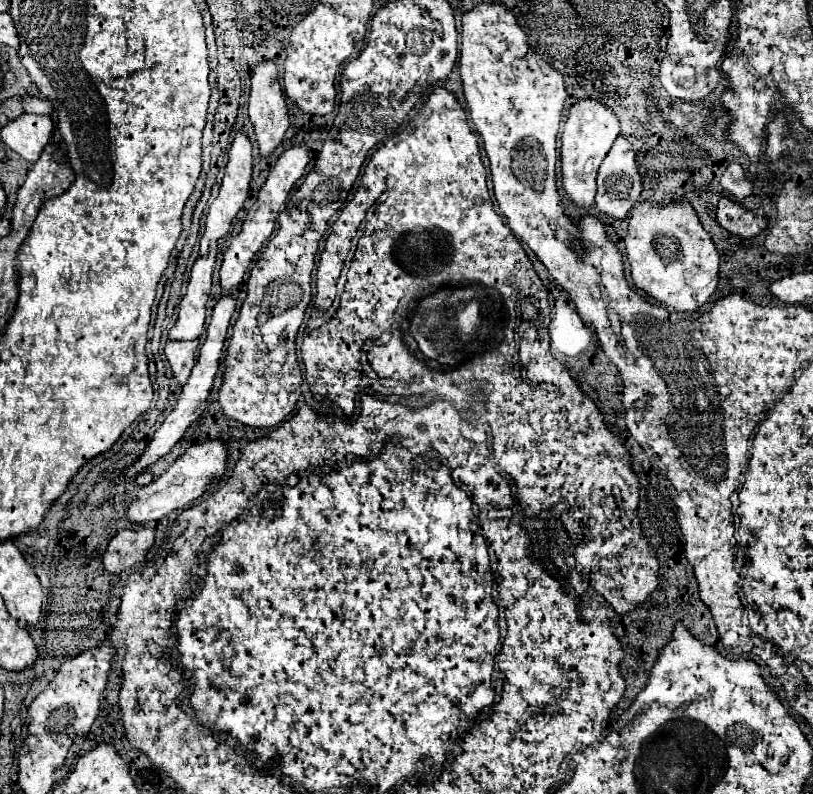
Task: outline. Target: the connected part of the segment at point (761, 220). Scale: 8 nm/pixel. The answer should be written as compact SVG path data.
M723 197L717 207L717 221L721 227L725 227L729 233L735 233L739 237L755 237L767 227L767 217L755 215L753 211L747 211L739 203Z

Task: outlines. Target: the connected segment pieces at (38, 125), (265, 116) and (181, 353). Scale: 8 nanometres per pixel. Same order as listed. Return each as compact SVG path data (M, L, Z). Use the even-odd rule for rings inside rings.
M21 115L1 129L1 139L7 147L19 153L25 161L35 163L41 151L53 137L53 121L47 115Z
M273 61L259 63L253 69L251 91L249 91L249 117L251 117L251 123L255 127L255 135L257 135L261 155L273 153L275 147L283 141L283 135L289 127L289 109L287 109L287 101L285 101L285 95L281 91L281 85L279 85L277 65Z
M199 339L195 341L167 341L165 355L173 369L173 377L179 385L183 385L195 365L195 351L199 347Z

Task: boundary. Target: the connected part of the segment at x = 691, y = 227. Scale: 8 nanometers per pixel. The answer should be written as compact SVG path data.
M671 201L667 205L635 203L629 215L625 249L633 283L667 309L697 311L717 289L719 253L687 201Z

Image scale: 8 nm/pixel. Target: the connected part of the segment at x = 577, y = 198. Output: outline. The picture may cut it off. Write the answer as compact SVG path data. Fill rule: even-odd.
M579 99L571 109L561 137L561 173L563 189L577 205L591 207L595 199L595 177L601 161L619 135L617 115L599 99Z

